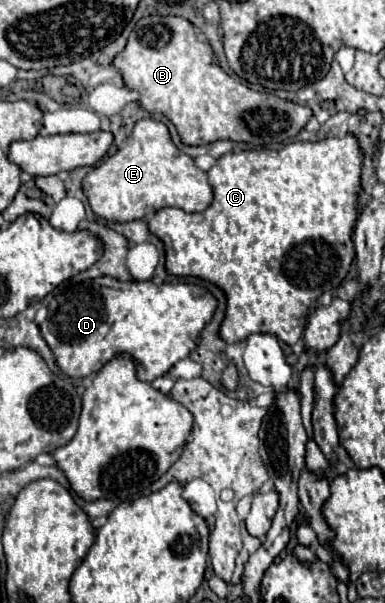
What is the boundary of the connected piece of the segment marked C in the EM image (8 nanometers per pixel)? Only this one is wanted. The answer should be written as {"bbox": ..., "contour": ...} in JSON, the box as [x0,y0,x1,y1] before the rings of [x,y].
{"bbox":[149,136,361,344],"contour":[[[353,136],[345,138],[325,138],[319,142],[293,142],[287,144],[283,150],[245,150],[239,154],[223,154],[217,158],[217,162],[207,170],[209,184],[213,188],[213,202],[197,214],[187,214],[177,208],[161,208],[153,214],[149,220],[149,232],[155,234],[163,246],[165,246],[165,268],[169,274],[177,277],[195,277],[203,278],[215,286],[219,286],[225,292],[227,298],[227,308],[225,308],[225,318],[219,328],[219,336],[225,342],[239,342],[245,340],[247,336],[255,332],[271,332],[273,336],[279,336],[285,344],[295,344],[299,342],[303,335],[303,326],[305,326],[305,316],[309,314],[313,302],[319,298],[323,292],[323,280],[325,278],[343,278],[345,270],[349,270],[353,258],[355,258],[355,248],[351,240],[351,228],[355,226],[355,200],[357,192],[361,190],[361,150],[359,144]]]}

